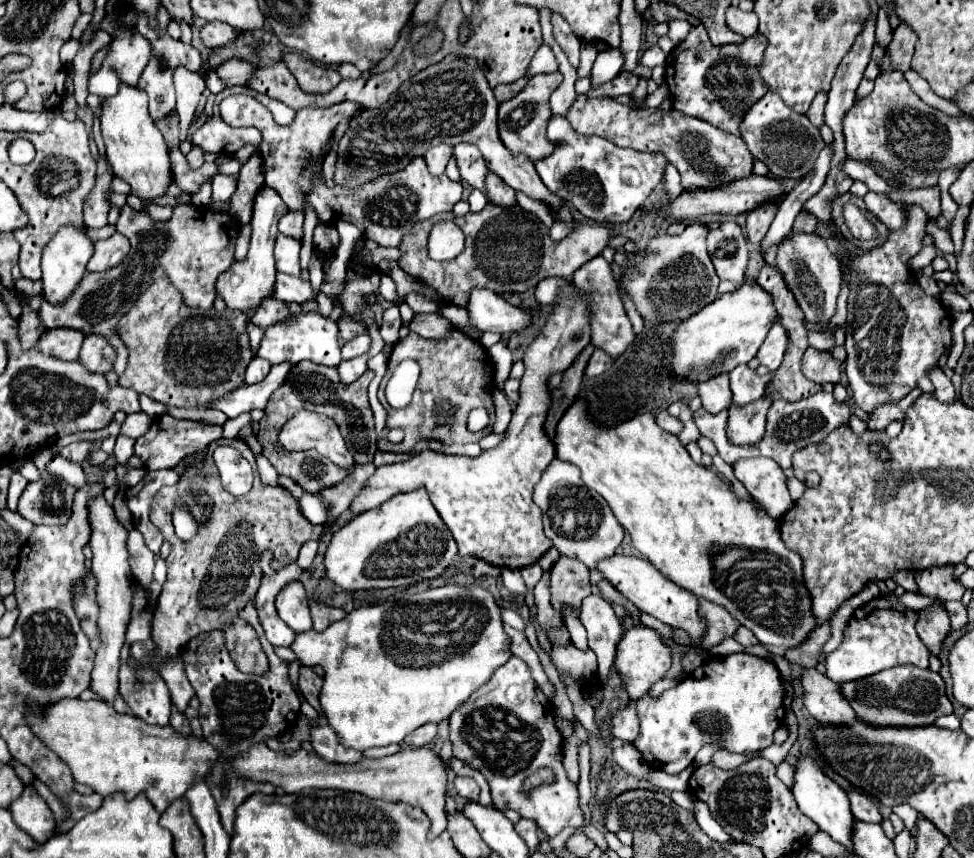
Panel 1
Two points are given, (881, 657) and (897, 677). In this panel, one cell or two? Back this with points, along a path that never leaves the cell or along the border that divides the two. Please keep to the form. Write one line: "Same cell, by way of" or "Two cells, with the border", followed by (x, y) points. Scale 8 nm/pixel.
Two cells, with the border (850, 682), (851, 680), (865, 679), (865, 676), (877, 675), (877, 672), (882, 672), (901, 664), (912, 664), (914, 667), (924, 669), (929, 667)

